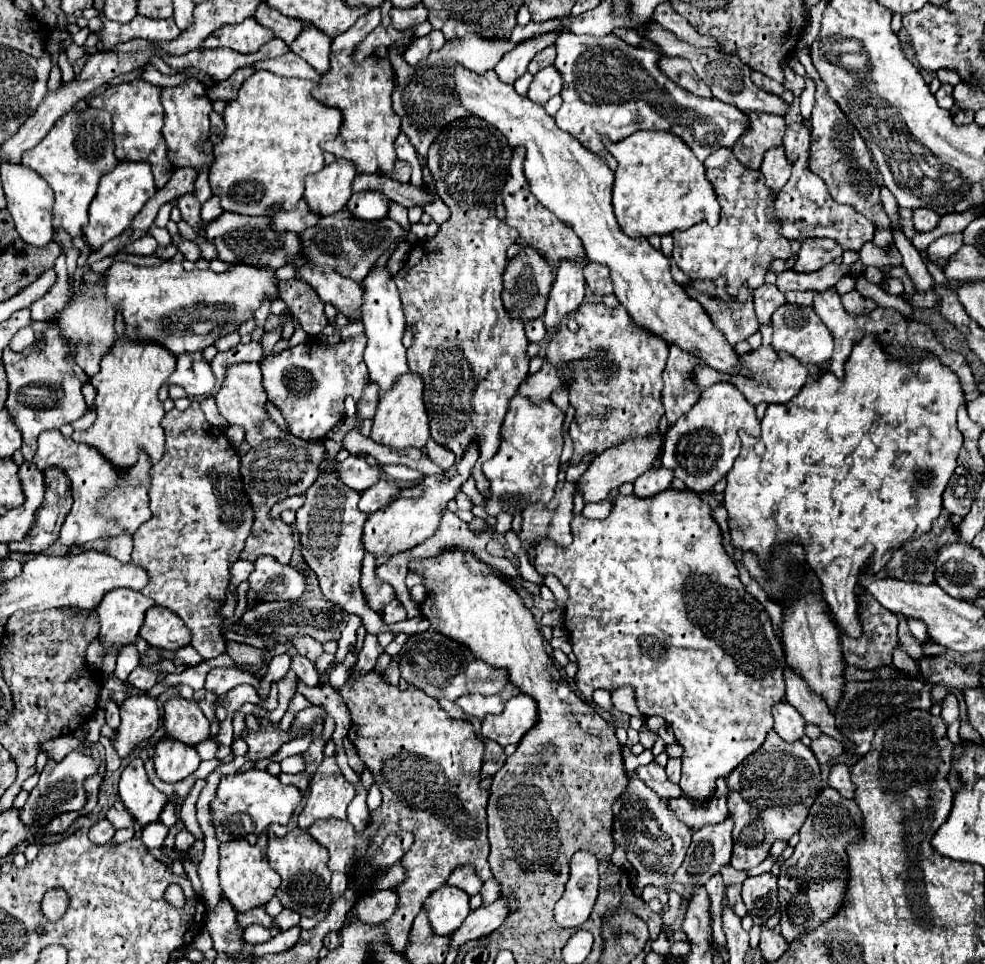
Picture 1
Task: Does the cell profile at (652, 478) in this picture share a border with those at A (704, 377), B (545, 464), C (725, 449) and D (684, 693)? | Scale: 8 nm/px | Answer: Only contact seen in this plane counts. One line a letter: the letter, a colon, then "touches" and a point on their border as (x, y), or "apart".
A: apart
B: apart
C: touches (669, 470)
D: touches (650, 496)

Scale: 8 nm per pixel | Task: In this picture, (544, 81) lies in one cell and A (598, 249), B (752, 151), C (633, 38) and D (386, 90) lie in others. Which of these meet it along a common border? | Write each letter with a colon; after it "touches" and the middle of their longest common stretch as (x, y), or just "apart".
A: touches (534, 101)
B: apart
C: apart
D: apart

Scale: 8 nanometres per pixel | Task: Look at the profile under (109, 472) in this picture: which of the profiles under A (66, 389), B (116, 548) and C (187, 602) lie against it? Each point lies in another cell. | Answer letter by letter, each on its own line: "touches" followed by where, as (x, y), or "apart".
A: touches (37, 439)
B: touches (108, 537)
C: touches (149, 501)

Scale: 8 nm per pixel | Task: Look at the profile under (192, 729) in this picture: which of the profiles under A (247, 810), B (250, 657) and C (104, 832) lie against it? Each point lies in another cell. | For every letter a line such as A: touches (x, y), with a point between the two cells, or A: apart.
A: apart
B: apart
C: apart

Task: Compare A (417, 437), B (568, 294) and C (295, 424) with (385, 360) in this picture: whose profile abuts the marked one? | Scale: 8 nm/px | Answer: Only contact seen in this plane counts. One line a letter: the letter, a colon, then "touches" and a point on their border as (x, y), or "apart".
A: touches (394, 383)
B: apart
C: touches (363, 358)

